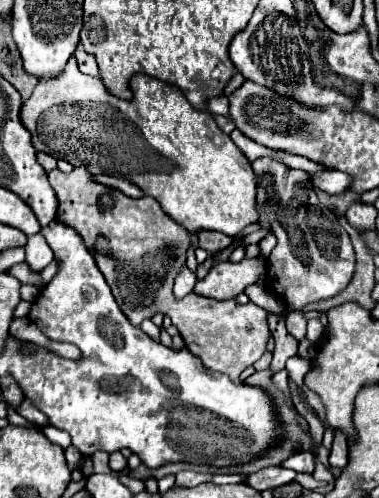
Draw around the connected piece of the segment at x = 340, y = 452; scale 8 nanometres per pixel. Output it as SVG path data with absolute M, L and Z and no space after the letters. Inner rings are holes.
M335 430L335 440L333 440L329 464L335 466L335 468L341 468L341 470L349 464L349 448L347 448L347 440L345 440L345 436L343 436L339 430Z

